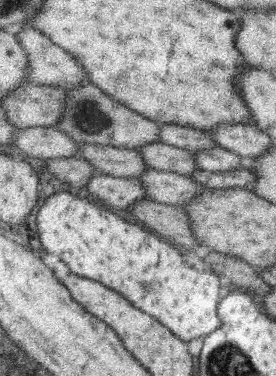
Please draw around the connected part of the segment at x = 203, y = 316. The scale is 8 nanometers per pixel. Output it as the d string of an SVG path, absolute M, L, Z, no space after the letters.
M72 191L55 192L49 196L39 208L36 221L42 247L48 253L58 255L70 272L101 282L122 293L134 306L172 329L172 333L181 338L181 341L205 338L222 326L223 321L218 309L226 290L221 287L219 275L216 275L215 271L207 273L195 269L193 265L187 265L183 254L163 237L154 235L151 229L129 223L93 200L77 197L75 192L72 195Z

